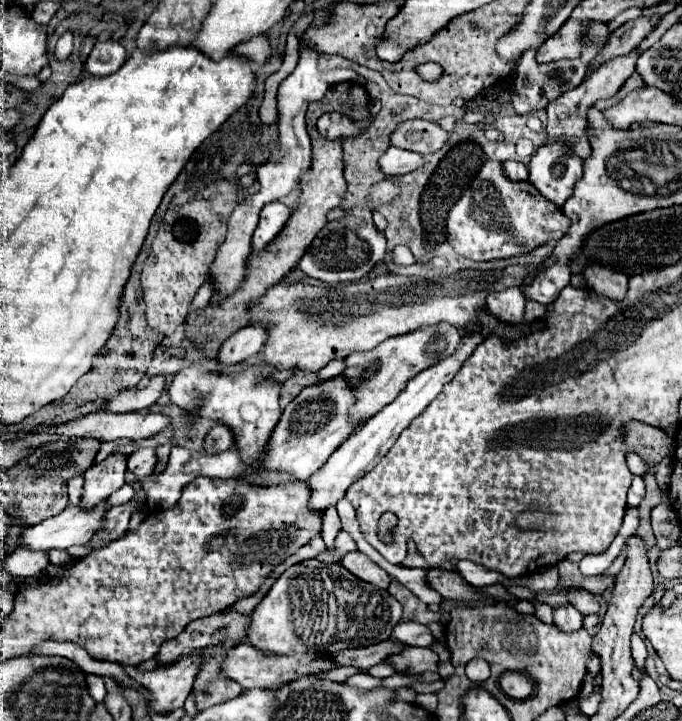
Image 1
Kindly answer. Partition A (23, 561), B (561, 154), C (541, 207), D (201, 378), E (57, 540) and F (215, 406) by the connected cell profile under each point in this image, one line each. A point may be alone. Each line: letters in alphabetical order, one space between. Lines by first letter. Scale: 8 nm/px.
A
B
C
D F
E

